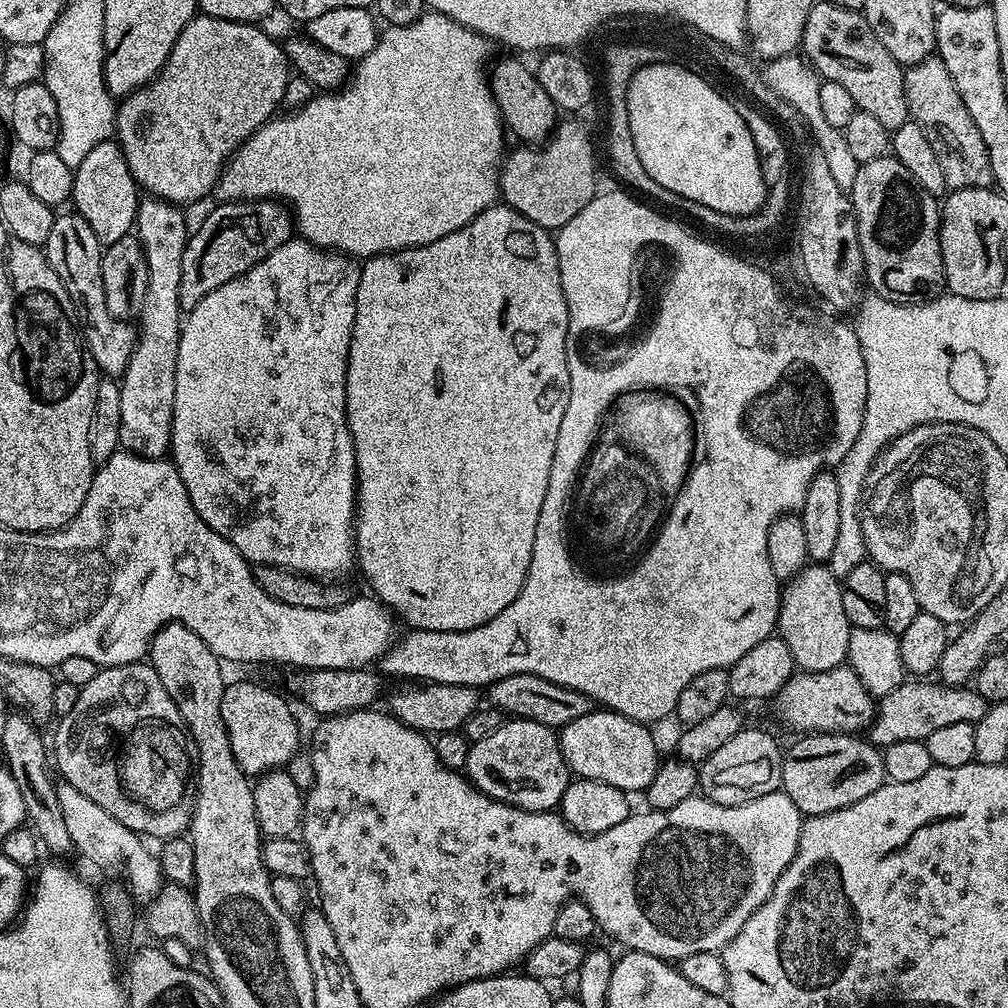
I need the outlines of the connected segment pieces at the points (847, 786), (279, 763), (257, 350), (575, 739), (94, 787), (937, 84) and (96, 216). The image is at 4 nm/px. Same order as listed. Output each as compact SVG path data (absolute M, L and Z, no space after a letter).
M821 732L819 734L804 734L792 749L784 752L784 765L780 779L782 791L798 806L798 810L805 816L821 816L839 808L850 806L854 802L862 802L866 794L874 794L886 783L884 774L884 753L877 745L861 738L856 734L833 734Z
M240 680L225 687L222 694L222 722L226 722L230 750L234 750L238 766L249 778L259 778L265 772L283 769L296 752L301 751L300 724L291 706L278 693L252 680Z
M293 238L287 240L282 246L278 246L278 250L274 250L274 254L266 254L266 258L262 258L262 262L258 262L258 266L246 270L246 274L242 274L238 278L234 278L230 282L218 286L218 290L206 294L206 298L202 298L202 302L198 302L194 305L187 315L183 317L180 330L180 341L178 342L176 377L174 378L174 414L172 415L170 459L172 463L175 464L178 474L182 478L182 482L186 486L186 494L190 494L190 502L194 506L196 513L202 518L202 522L206 522L206 526L210 526L210 530L222 534L222 538L226 538L226 542L233 544L234 547L244 555L245 560L253 566L258 564L269 564L270 566L285 568L291 572L298 572L301 576L340 578L343 577L340 576L343 572L350 571L357 563L356 546L354 543L354 521L356 518L356 455L354 454L352 435L348 429L348 419L346 418L346 370L348 369L348 355L350 354L350 338L354 330L354 314L356 313L356 295L358 294L360 269L361 265L351 256L345 256L338 252L319 248L310 243L309 240Z
M593 710L582 714L582 718L574 718L574 722L559 729L558 735L573 777L606 782L606 786L618 786L626 793L635 794L643 793L654 782L654 774L662 763L656 740L648 732L651 731L645 725L617 712Z
M151 663L101 667L100 673L81 688L74 710L59 717L58 723L54 768L64 775L61 776L63 783L74 786L74 790L82 790L86 798L98 802L106 814L118 818L131 832L153 836L157 842L189 831L196 794L194 745L182 714L178 714L178 706L174 706L170 694L166 694L166 686L162 686Z
M933 54L922 62L907 65L904 85L911 123L922 126L926 138L930 138L948 188L993 187L994 170L990 170L986 142L982 142L982 134L978 134L978 126L974 126L974 118L970 118L970 110L966 110L966 102L962 102L962 94L958 94L958 86L954 86L954 78L950 78L950 70L946 70L940 57Z
M115 139L98 142L82 166L73 171L71 203L102 246L118 242L118 238L133 231L141 199L136 179L130 174L130 166Z

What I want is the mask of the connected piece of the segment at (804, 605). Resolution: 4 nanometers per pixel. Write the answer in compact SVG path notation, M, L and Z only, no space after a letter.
M820 562L807 568L787 583L780 597L780 617L776 620L778 635L790 646L797 669L805 672L825 672L841 667L848 658L848 643L852 628L842 610L841 581Z

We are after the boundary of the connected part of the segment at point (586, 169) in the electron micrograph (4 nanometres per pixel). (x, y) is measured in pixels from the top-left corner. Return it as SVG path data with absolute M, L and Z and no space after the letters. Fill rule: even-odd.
M561 119L559 123L557 123L547 142L541 143L539 146L516 146L520 148L514 149L513 152L511 149L511 151L505 155L503 164L500 165L500 196L502 197L503 203L514 210L518 210L518 214L530 218L530 222L534 222L538 226L542 226L549 230L558 230L562 226L566 226L566 222L570 222L570 218L574 218L574 214L578 214L578 210L585 208L598 194L598 187L596 188L596 152L592 149L592 136L588 133L586 125L579 124L579 122L576 121L579 119L564 119Z

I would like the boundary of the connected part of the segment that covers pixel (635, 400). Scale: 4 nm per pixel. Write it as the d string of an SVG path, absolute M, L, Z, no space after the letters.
M637 388L621 393L612 410L619 439L656 473L663 495L668 498L675 497L683 487L694 458L693 446L684 440L695 439L694 420L691 411L678 399L659 389Z

